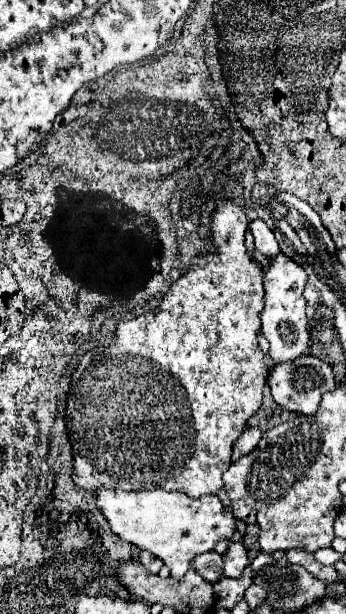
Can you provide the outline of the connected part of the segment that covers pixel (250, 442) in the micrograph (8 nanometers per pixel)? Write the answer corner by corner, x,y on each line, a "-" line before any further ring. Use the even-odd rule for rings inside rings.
248,427
240,437
238,441
234,443
234,451
232,451
232,461
238,461
238,457
244,457
248,455
260,441
262,437
262,431
258,427

